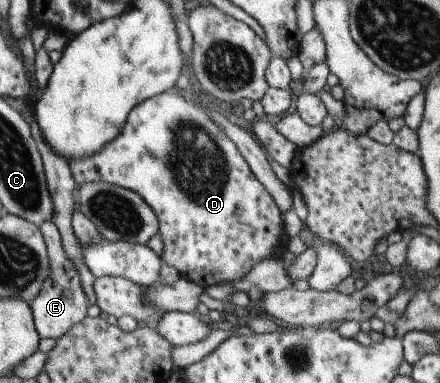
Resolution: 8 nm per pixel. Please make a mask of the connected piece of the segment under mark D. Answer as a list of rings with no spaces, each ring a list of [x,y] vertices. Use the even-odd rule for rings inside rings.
[[[176,86],[171,87],[168,91],[145,99],[142,103],[135,105],[129,111],[126,123],[123,125],[122,131],[111,142],[108,142],[102,150],[86,158],[73,158],[68,167],[74,180],[78,186],[85,183],[104,182],[114,184],[118,187],[127,189],[139,195],[147,206],[153,211],[158,220],[158,233],[163,241],[163,252],[159,256],[160,261],[167,266],[173,267],[182,278],[189,282],[195,283],[197,286],[209,286],[214,284],[227,284],[241,280],[255,265],[268,258],[273,254],[281,255],[284,259],[287,252],[283,247],[278,245],[281,235],[285,235],[282,230],[282,214],[278,206],[273,202],[270,194],[262,187],[262,184],[253,176],[250,168],[247,166],[246,160],[237,150],[237,147],[226,137],[226,134],[210,119],[210,117],[195,103],[189,99],[183,99],[179,95]]]

